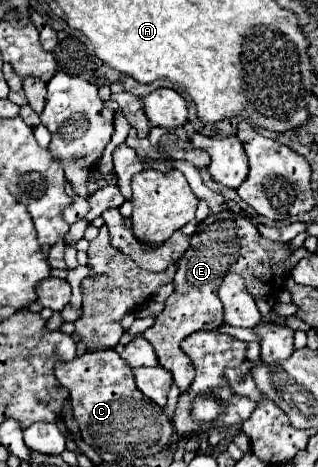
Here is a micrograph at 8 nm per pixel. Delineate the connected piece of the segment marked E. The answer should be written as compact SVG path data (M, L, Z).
M240 215L236 219L206 219L196 227L196 233L190 235L188 251L178 261L178 271L172 283L174 293L166 299L164 311L156 317L156 325L142 333L142 337L148 339L154 347L158 363L172 373L174 383L180 387L180 391L186 391L194 379L192 361L188 359L188 355L184 355L184 351L180 351L180 343L200 329L212 331L224 323L224 309L218 297L218 287L224 275L240 275L252 297L274 297L284 287L290 273L284 265L284 261L292 255L288 247L288 243L262 239L258 227L252 223L252 217Z

